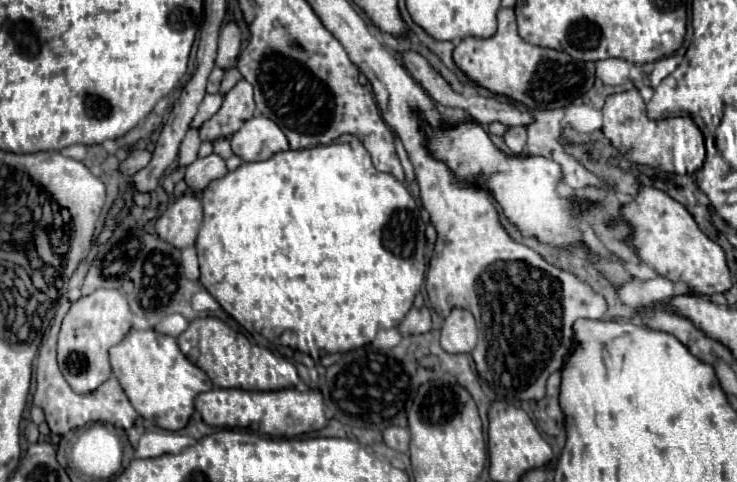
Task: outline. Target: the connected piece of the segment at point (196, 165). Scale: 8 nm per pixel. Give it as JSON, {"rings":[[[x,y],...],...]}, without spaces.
{"rings":[[[211,154],[207,158],[197,158],[187,170],[185,170],[185,182],[187,186],[199,194],[203,192],[211,180],[217,180],[217,178],[223,178],[227,174],[227,168],[225,168],[225,160],[219,158],[217,154]]]}

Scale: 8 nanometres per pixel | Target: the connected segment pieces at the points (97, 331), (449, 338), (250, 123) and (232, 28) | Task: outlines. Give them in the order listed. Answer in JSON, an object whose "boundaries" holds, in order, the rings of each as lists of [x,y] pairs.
{"boundaries":[[[[99,288],[93,294],[73,302],[59,330],[57,362],[65,380],[77,394],[91,394],[105,380],[109,380],[109,348],[119,344],[131,330],[131,318],[133,314],[129,310],[129,304],[117,290]]],[[[461,308],[451,310],[441,328],[441,348],[451,354],[467,354],[477,344],[477,324],[473,314]]],[[[255,116],[247,120],[239,132],[231,138],[231,150],[243,162],[269,160],[277,152],[289,150],[289,142],[281,128],[265,116]]],[[[229,22],[223,26],[219,34],[219,54],[215,64],[223,70],[233,68],[237,62],[239,50],[241,50],[241,28],[235,22]]]]}

